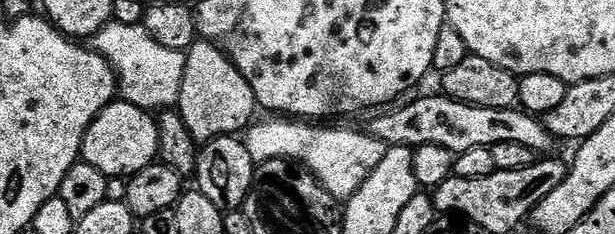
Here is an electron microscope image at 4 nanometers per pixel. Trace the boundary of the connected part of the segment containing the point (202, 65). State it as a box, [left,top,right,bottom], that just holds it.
[178,39,258,143]

